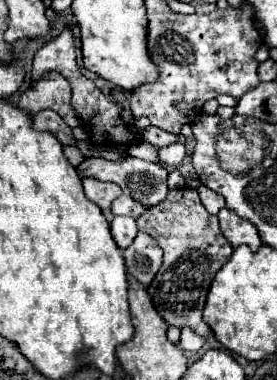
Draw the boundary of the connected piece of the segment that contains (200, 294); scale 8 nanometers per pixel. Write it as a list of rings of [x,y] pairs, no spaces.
[[[182,187],[172,189],[156,207],[150,207],[136,219],[138,229],[152,235],[154,241],[164,249],[164,263],[156,273],[150,287],[146,287],[148,295],[152,297],[154,309],[166,321],[166,325],[174,327],[188,327],[196,331],[200,337],[208,337],[212,329],[202,319],[202,309],[206,303],[206,295],[210,283],[218,269],[230,259],[232,245],[226,241],[218,227],[218,217],[210,215],[198,199],[194,189]]]

